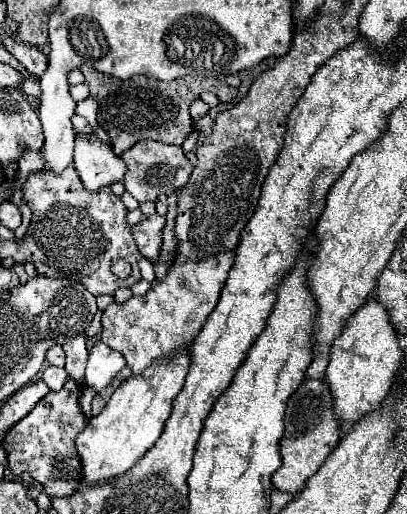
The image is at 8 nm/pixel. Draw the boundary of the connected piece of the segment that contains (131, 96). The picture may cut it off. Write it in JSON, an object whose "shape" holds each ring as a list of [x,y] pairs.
{"shape":[[[79,67],[85,75],[85,83],[91,91],[91,97],[99,103],[99,125],[109,133],[111,137],[111,149],[115,155],[121,155],[123,151],[131,149],[141,139],[153,139],[169,145],[181,145],[189,133],[191,133],[191,115],[189,115],[189,103],[195,101],[203,91],[215,93],[221,103],[235,101],[237,89],[207,77],[185,77],[177,81],[157,81],[153,77],[135,75],[131,79],[117,79],[113,75],[105,75],[99,71],[93,71],[89,67]]]}

